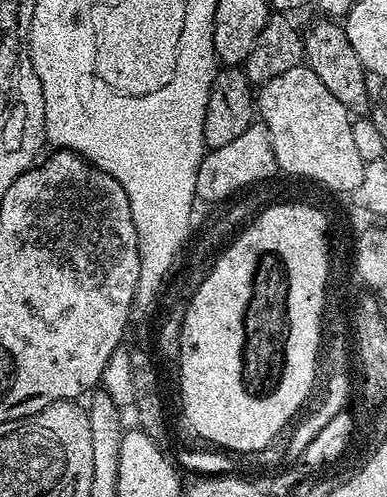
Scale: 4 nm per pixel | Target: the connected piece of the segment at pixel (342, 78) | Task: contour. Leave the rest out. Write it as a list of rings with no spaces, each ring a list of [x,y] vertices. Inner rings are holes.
[[[318,16],[302,34],[302,49],[305,65],[320,76],[324,88],[328,88],[328,92],[332,92],[332,96],[336,96],[336,100],[340,100],[351,115],[366,116],[371,113],[370,86],[366,83],[368,71],[360,64],[360,56],[356,56],[352,40],[348,40],[346,27],[341,21],[330,16]]]

